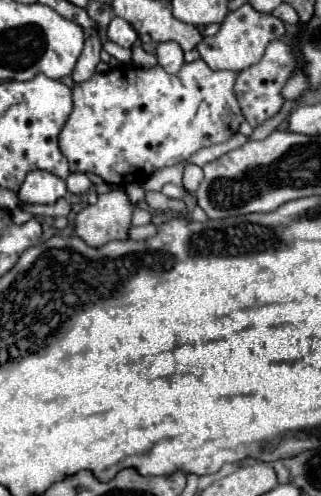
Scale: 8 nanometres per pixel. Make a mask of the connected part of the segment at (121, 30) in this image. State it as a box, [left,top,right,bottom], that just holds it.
[108,18,138,48]

